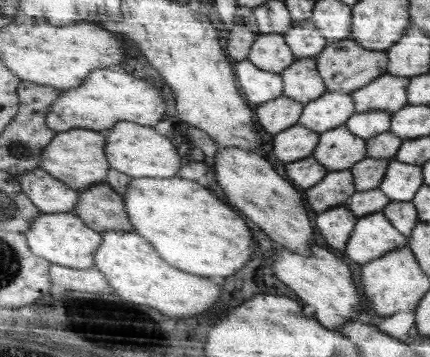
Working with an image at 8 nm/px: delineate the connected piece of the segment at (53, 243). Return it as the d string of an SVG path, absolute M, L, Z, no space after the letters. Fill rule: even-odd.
M75 212L43 213L38 219L35 219L35 222L31 225L31 230L25 234L30 241L31 250L37 256L43 256L54 264L83 270L97 266L95 257L99 252L99 247L103 246L104 237L104 233L91 228Z

